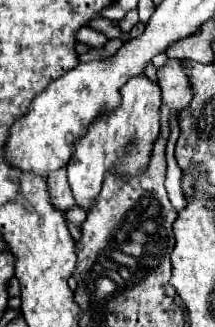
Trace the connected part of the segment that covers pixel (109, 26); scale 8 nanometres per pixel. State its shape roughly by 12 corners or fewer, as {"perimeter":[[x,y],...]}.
{"perimeter":[[105,18],[91,21],[89,27],[109,40],[120,38],[125,43],[130,33],[121,31],[117,22]]}

